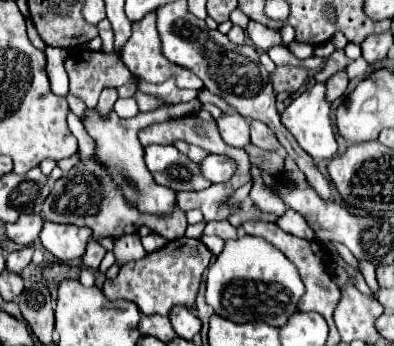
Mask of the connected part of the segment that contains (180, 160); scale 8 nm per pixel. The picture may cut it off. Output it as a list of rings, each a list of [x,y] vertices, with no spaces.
[[[171,145],[145,147],[145,163],[153,179],[173,191],[201,191],[211,185],[211,181],[203,177],[199,163],[193,163]]]

